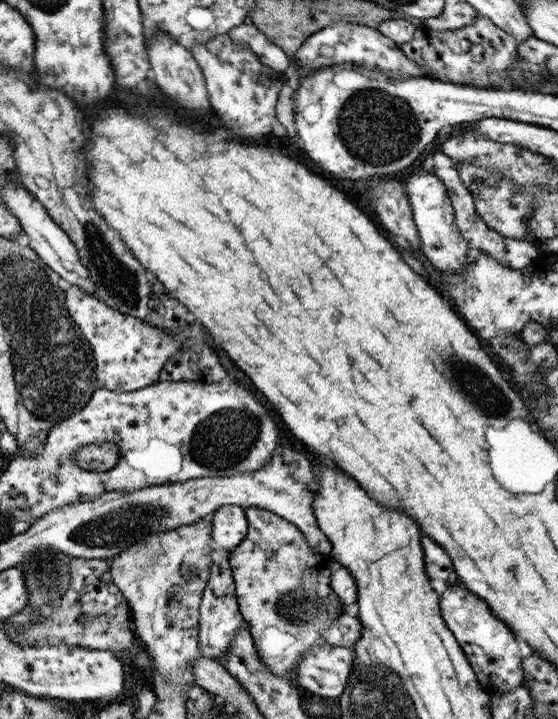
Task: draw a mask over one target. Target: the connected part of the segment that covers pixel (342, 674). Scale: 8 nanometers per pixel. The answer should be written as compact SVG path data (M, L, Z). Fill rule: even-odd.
M330 644L316 646L310 654L299 658L296 681L302 691L313 695L336 698L348 684L354 670L356 653Z

